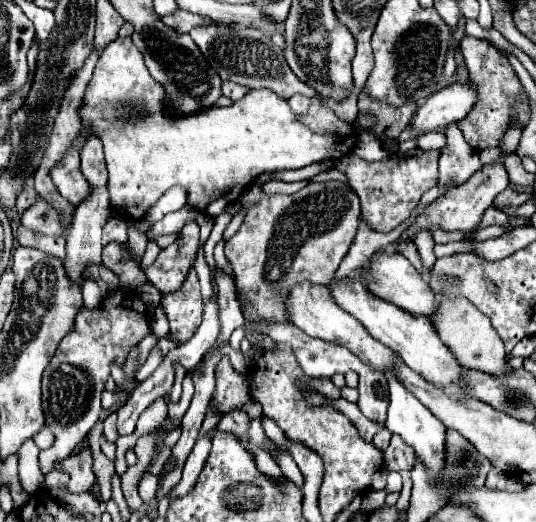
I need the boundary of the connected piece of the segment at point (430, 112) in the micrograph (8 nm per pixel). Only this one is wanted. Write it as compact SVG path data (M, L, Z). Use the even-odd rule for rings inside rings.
M471 80L455 82L447 88L441 88L437 94L429 96L423 106L417 108L411 128L417 134L425 134L453 122L463 120L477 102L477 88Z

